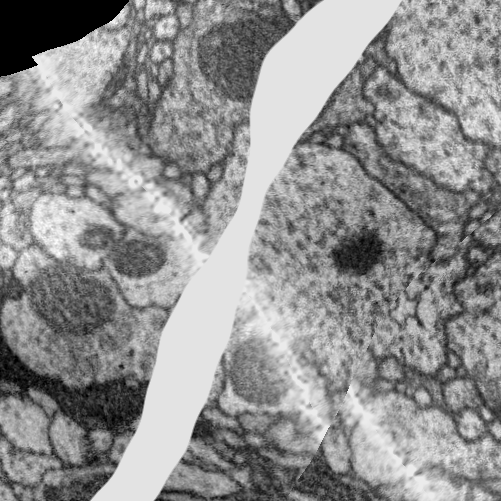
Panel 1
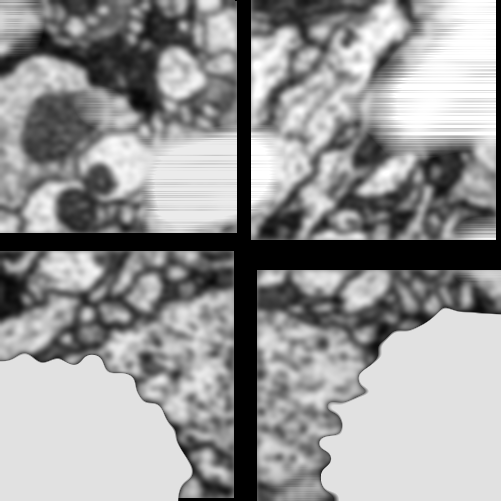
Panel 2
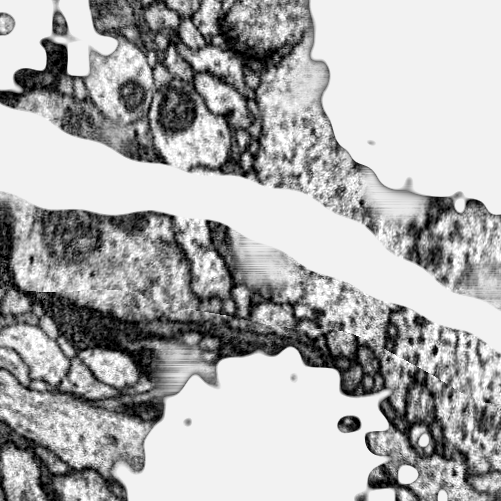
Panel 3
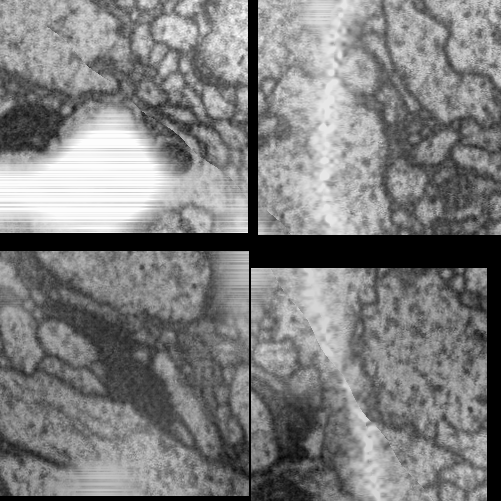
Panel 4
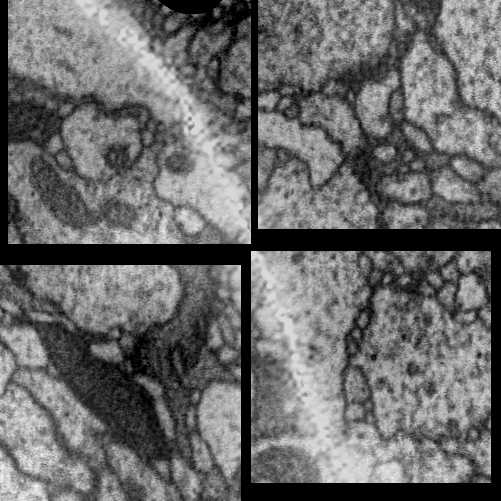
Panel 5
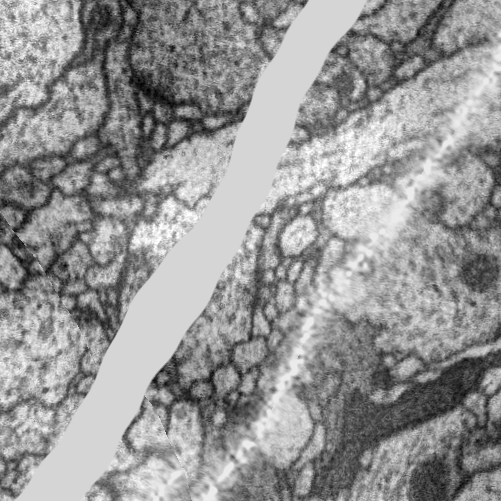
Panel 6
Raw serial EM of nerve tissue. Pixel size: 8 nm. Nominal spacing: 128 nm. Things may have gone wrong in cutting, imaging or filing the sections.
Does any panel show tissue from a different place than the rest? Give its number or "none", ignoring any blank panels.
none

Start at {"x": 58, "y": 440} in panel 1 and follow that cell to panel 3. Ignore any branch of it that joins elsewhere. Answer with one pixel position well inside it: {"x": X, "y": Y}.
{"x": 79, "y": 381}

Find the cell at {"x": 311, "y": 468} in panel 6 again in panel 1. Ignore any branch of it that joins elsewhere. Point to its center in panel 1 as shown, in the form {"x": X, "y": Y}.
{"x": 338, "y": 456}

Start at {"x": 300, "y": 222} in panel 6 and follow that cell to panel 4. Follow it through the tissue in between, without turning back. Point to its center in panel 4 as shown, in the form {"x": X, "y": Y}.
{"x": 218, "y": 152}

